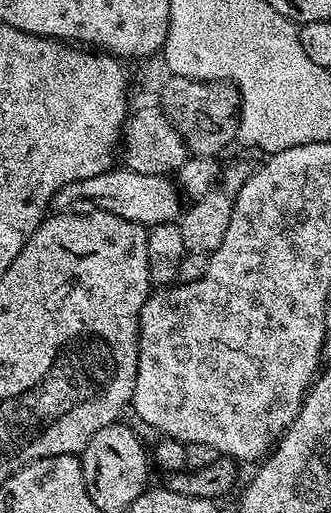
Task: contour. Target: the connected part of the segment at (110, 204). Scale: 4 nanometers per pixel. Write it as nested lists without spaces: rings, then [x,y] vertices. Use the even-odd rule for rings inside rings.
[[[125,166],[110,168],[105,174],[97,174],[97,178],[85,178],[67,184],[60,192],[55,193],[54,207],[67,210],[74,200],[92,200],[94,207],[100,212],[112,212],[129,222],[137,222],[147,228],[158,224],[173,224],[181,215],[179,200],[181,192],[176,181],[170,175],[137,174]]]

